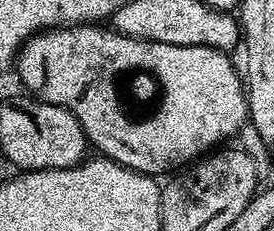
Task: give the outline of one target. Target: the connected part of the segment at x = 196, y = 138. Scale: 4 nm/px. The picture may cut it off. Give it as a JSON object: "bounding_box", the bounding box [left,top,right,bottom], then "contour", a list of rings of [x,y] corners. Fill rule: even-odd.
{"bounding_box":[16,22,248,178],"contour":[[[91,22],[89,24],[43,30],[32,37],[31,40],[27,40],[22,45],[21,52],[18,53],[16,73],[18,72],[23,86],[30,91],[27,93],[33,99],[43,100],[52,106],[64,106],[64,110],[71,112],[80,122],[87,141],[93,147],[95,144],[102,151],[99,153],[105,159],[114,160],[117,164],[123,164],[126,168],[131,168],[133,172],[140,172],[144,176],[162,178],[175,170],[185,169],[191,162],[207,155],[211,150],[217,149],[223,142],[229,141],[226,140],[229,136],[235,135],[234,137],[237,137],[247,127],[248,113],[246,110],[244,80],[239,69],[238,72],[234,69],[234,64],[229,60],[230,58],[227,53],[220,51],[218,48],[209,48],[208,46],[168,46],[168,42],[152,42],[151,40],[132,38],[114,31],[113,27],[99,26],[97,23]]]}

